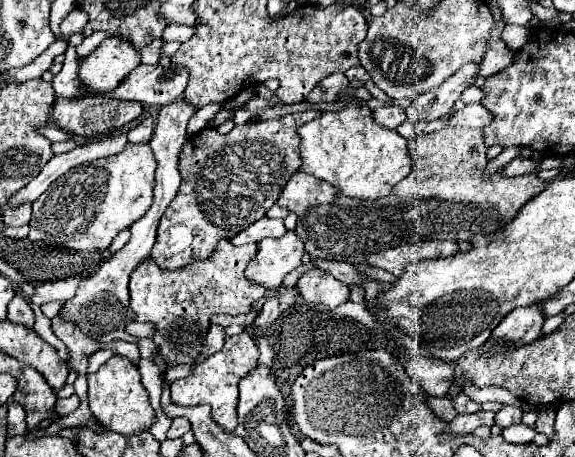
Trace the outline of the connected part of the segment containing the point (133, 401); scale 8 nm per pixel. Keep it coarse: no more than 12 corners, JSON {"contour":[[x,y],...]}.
{"contour":[[129,358],[87,374],[89,408],[119,434],[155,422]]}

